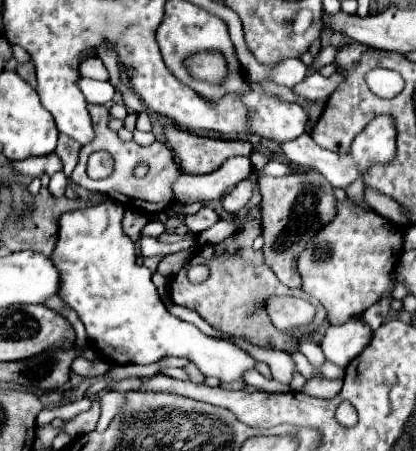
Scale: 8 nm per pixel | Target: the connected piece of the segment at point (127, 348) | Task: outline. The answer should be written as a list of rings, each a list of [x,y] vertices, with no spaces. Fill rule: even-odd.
[[[103,201],[95,207],[87,209],[75,209],[71,213],[65,213],[65,217],[59,221],[59,241],[53,253],[53,261],[61,273],[61,291],[59,297],[71,305],[79,319],[85,325],[87,337],[97,357],[103,361],[113,361],[111,365],[149,365],[159,361],[161,357],[173,355],[173,357],[185,357],[197,365],[197,369],[203,375],[219,377],[221,381],[237,381],[247,369],[255,367],[255,359],[249,357],[245,351],[235,347],[229,341],[213,339],[203,335],[195,325],[185,323],[177,317],[173,317],[165,303],[161,303],[161,297],[151,281],[151,271],[145,265],[137,265],[135,259],[135,243],[123,233],[121,221],[125,215],[125,205],[119,205],[117,201]]]

